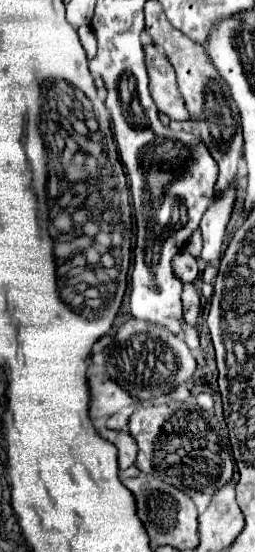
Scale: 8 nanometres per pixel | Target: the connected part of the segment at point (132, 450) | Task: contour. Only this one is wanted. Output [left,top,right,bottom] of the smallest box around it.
[98,429,136,469]

